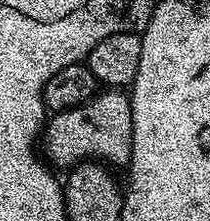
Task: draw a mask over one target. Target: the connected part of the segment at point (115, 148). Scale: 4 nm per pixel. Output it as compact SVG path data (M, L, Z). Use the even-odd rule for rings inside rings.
M119 89L100 90L79 107L52 114L46 120L45 130L41 136L42 154L46 162L55 169L70 169L88 161L102 161L112 168L126 168L131 162L132 145L131 101Z

